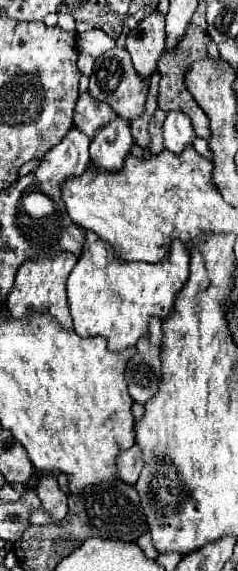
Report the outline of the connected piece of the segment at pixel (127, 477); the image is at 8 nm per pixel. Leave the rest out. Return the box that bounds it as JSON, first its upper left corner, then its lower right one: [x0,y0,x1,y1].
[118,445,144,485]

